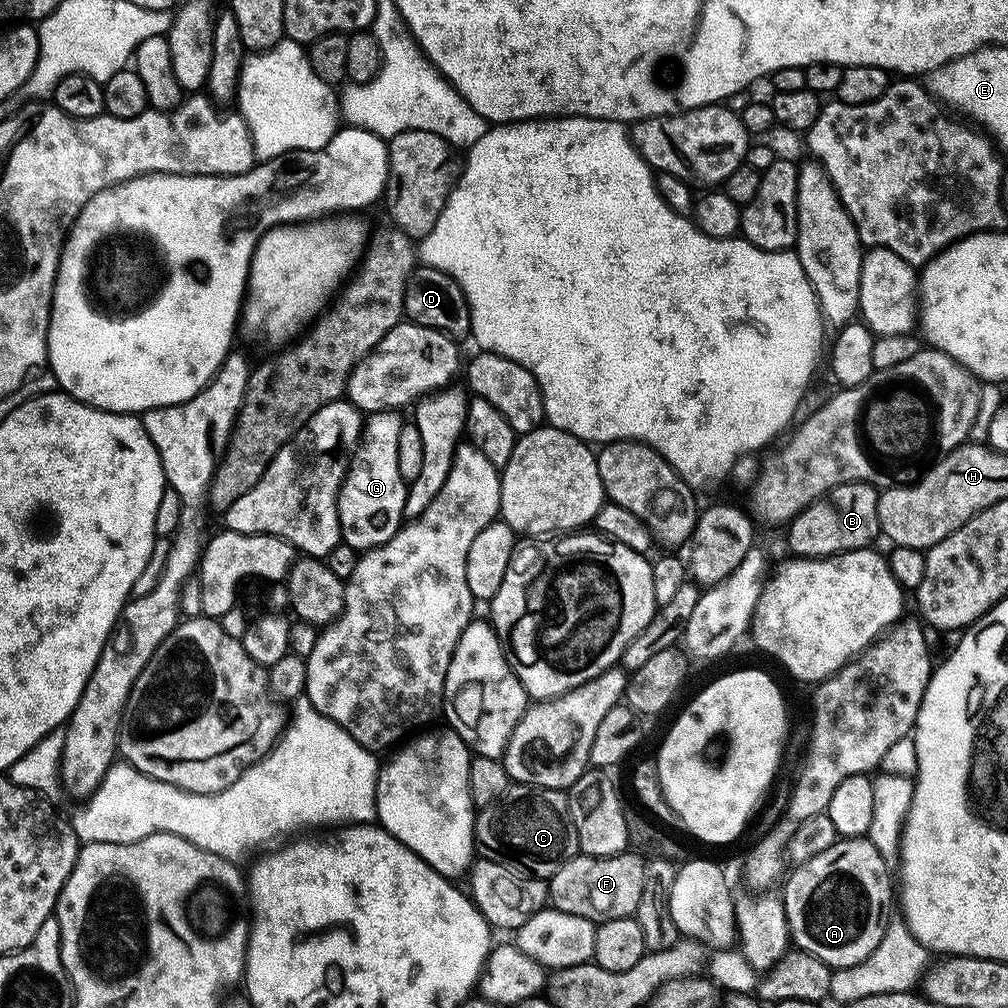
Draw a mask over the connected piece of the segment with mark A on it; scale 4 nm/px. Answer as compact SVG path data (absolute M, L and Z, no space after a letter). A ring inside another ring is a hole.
M850 836L847 838L838 838L828 849L821 853L814 854L809 860L801 863L799 866L793 867L792 873L787 873L786 879L783 881L784 894L782 893L782 901L784 903L785 917L788 919L788 934L791 943L795 945L801 952L808 952L812 956L817 956L823 964L835 970L837 968L845 968L846 966L854 966L858 962L862 962L874 950L874 946L878 946L878 942L882 942L882 934L888 928L892 912L892 900L894 904L894 880L888 877L889 861L882 858L882 854L871 842L863 836Z

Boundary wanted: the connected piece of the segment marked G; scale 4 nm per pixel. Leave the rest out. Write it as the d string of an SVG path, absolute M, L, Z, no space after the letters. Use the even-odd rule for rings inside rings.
M381 410L371 413L363 421L364 433L360 436L360 445L357 448L355 445L348 462L348 471L340 484L340 496L336 500L340 535L343 543L357 550L387 545L404 520L408 484L398 470L398 434L402 434L406 420L396 412L399 411Z

